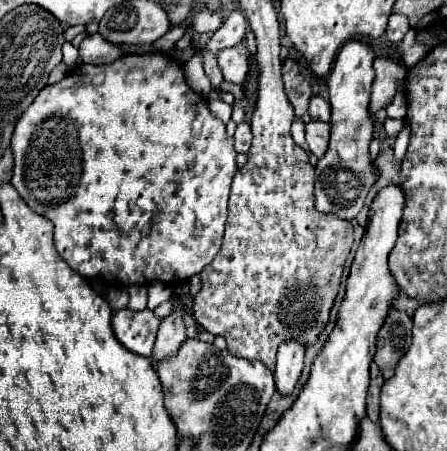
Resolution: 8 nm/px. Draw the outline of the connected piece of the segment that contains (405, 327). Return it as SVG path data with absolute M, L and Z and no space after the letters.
M392 307L384 327L378 333L376 345L378 351L374 355L374 363L380 367L386 381L394 375L396 365L400 357L404 357L404 353L408 351L410 343L412 343L412 319L406 313Z

